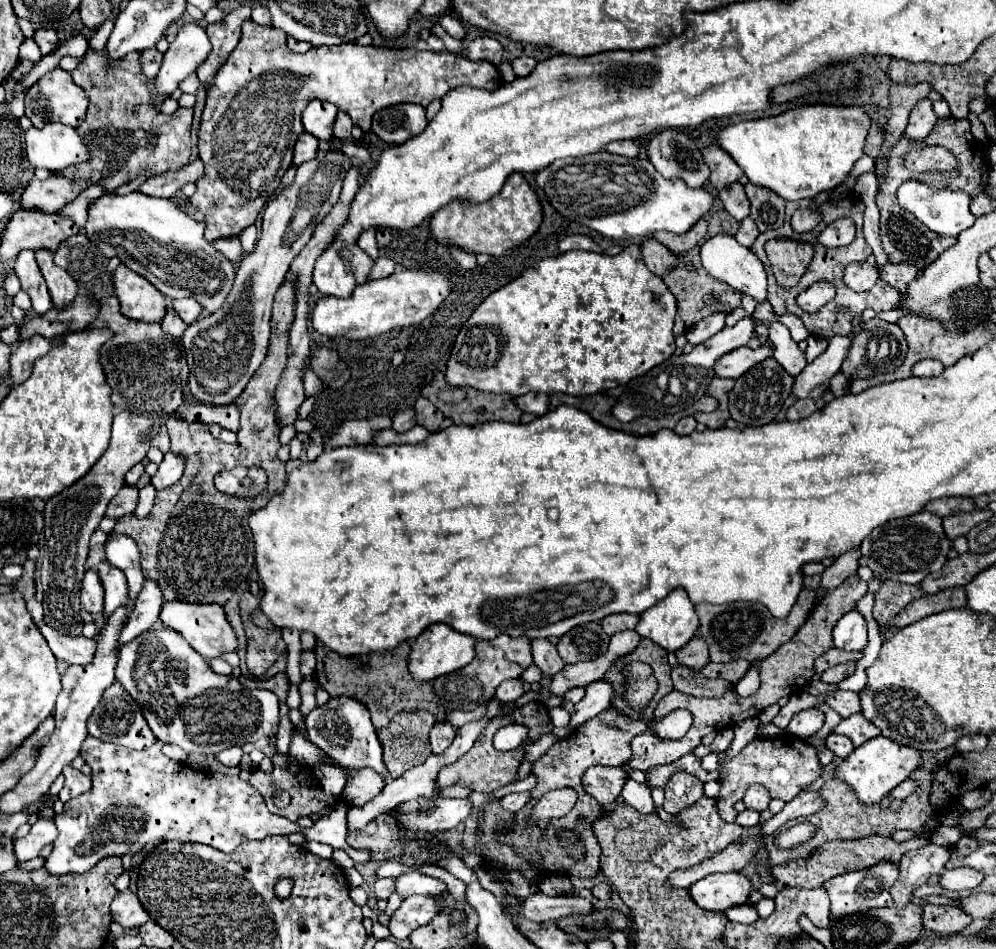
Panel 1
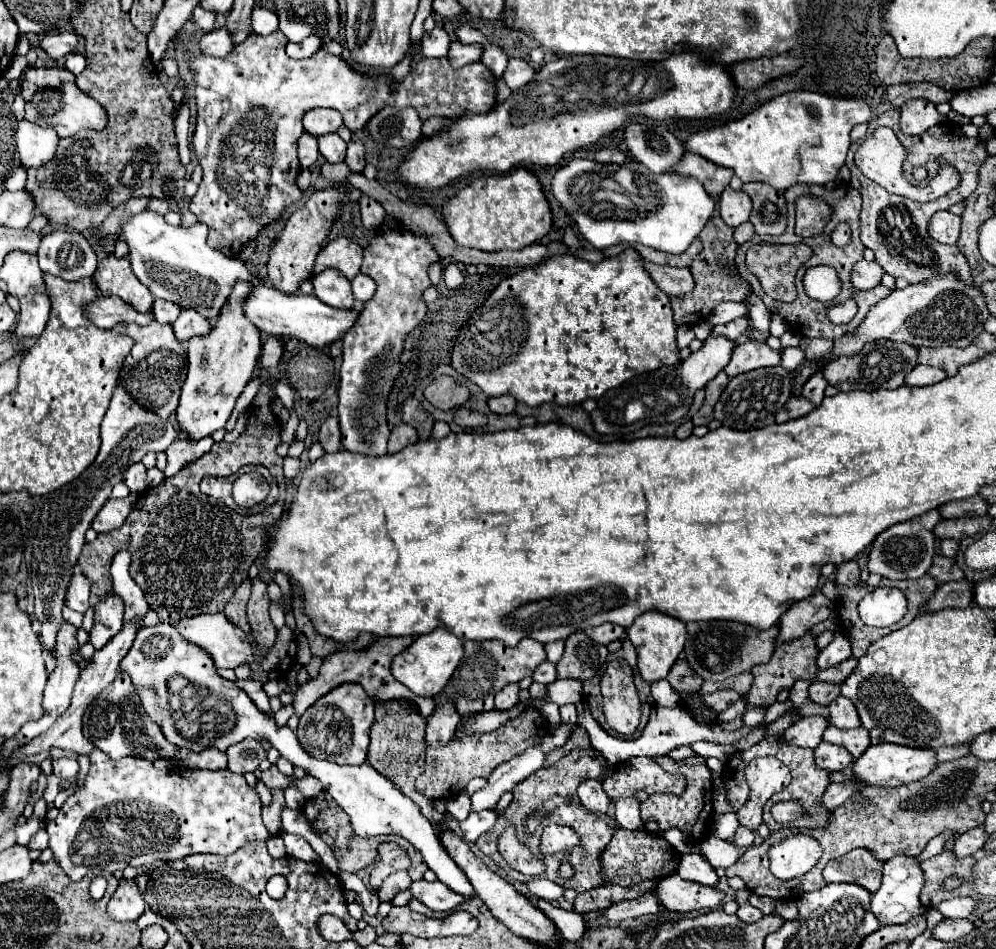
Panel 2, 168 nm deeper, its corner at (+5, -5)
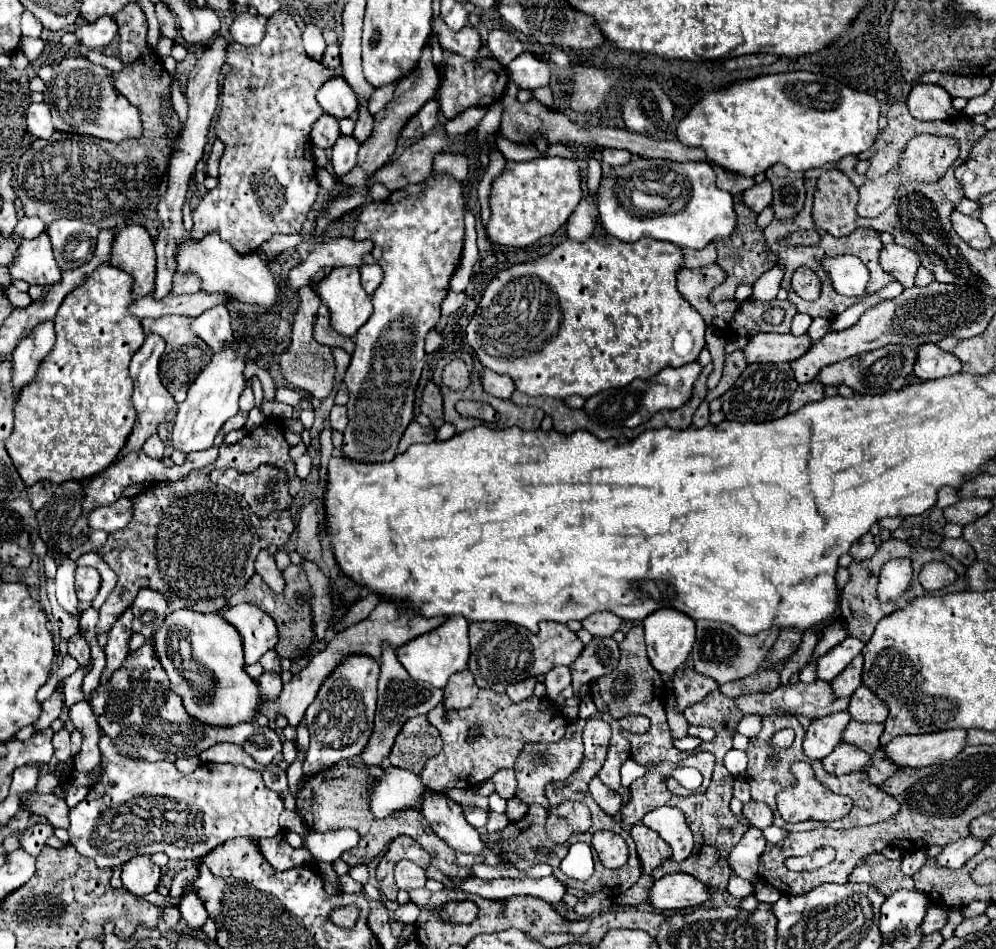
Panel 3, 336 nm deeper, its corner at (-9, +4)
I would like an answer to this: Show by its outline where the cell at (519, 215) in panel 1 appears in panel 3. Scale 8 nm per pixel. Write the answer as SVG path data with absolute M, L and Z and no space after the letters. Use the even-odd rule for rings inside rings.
M540 156L528 162L506 162L504 172L494 178L488 198L490 218L486 222L486 234L490 242L498 246L524 248L534 244L542 236L554 234L562 228L578 202L582 200L580 168L574 160L558 156Z

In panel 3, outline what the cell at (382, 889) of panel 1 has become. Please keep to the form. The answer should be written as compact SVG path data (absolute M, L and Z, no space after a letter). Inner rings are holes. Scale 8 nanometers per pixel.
M402 860L396 864L394 868L396 874L396 884L400 890L412 890L412 888L424 888L426 884L426 874L420 866L416 866L414 862Z

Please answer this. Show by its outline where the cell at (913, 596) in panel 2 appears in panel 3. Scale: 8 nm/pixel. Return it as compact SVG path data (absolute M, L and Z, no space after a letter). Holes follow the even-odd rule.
M890 538L890 540L882 542L882 546L876 550L876 554L874 554L870 560L852 562L852 564L848 566L848 570L850 570L850 580L848 580L848 584L844 586L844 592L842 592L842 618L844 618L844 622L848 624L850 634L852 634L854 638L858 638L858 640L864 640L864 644L872 638L876 624L878 624L884 616L888 616L888 614L886 614L886 604L880 604L880 602L876 600L878 572L882 570L882 566L884 566L888 560L894 560L894 558L910 558L910 560L912 560L914 578L912 578L910 592L904 594L902 608L904 608L910 600L914 600L914 598L918 598L918 596L924 596L924 594L926 594L926 590L924 590L924 588L920 586L920 582L918 582L918 572L920 572L920 568L922 568L924 564L928 564L928 562L944 562L944 564L948 564L948 566L958 574L958 580L956 580L950 588L946 588L946 592L964 590L964 572L966 572L966 568L964 568L958 560L952 560L950 556L944 556L944 552L940 552L940 550L922 550L922 548L920 548L920 550L912 550L912 548L914 548L914 546L910 546L906 540L894 540L894 538Z

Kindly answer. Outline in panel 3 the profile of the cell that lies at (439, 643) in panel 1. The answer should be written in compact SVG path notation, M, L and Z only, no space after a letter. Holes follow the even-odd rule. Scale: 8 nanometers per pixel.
M450 616L442 626L436 630L418 636L416 640L410 640L408 644L400 646L396 650L400 664L406 668L406 672L414 680L430 682L436 688L444 688L448 678L456 672L462 672L468 666L470 656L470 644L468 644L468 620L464 616Z

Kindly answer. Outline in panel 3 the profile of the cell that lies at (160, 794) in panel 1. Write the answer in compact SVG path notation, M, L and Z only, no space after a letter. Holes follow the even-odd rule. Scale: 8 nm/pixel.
M108 736L100 738L102 778L90 788L88 796L70 810L70 844L78 854L90 858L100 868L122 866L134 856L152 856L164 852L168 858L200 860L218 844L238 838L256 836L272 838L280 832L278 816L284 810L282 798L266 788L262 774L234 764L202 764L192 774L182 774L172 762L148 762L122 756Z

